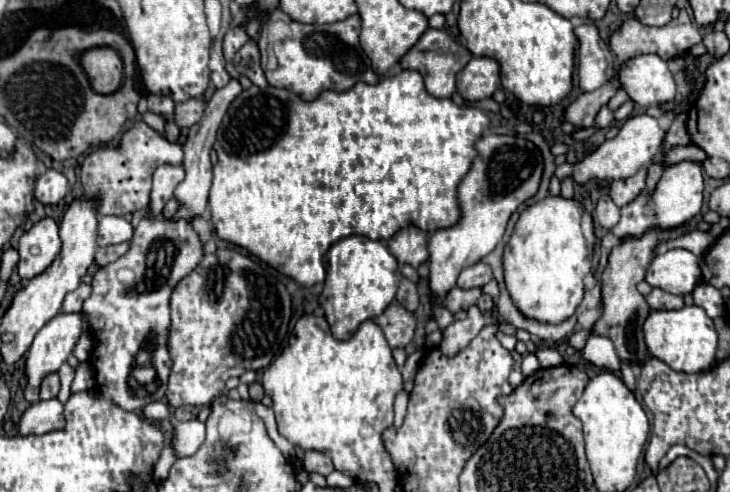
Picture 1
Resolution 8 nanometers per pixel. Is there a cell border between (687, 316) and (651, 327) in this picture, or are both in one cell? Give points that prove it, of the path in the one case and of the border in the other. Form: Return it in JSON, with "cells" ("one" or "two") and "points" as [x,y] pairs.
{"cells":"one","points":[[660,317]]}

